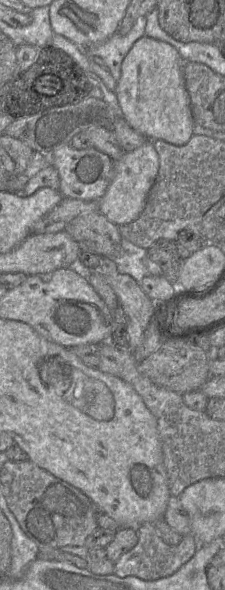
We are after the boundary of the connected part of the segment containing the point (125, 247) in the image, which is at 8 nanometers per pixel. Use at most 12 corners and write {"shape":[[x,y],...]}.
{"shape":[[122,238],[113,259],[119,274],[140,285],[147,276],[162,276],[148,250]]}

